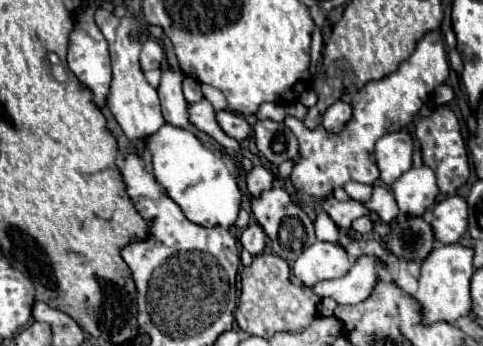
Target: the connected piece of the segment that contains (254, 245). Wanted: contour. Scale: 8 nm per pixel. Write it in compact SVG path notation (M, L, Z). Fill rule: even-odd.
M256 223L256 225L250 225L248 229L242 231L240 235L240 243L242 247L250 253L250 255L260 255L264 251L264 239L266 239L266 233L262 231L262 227Z

